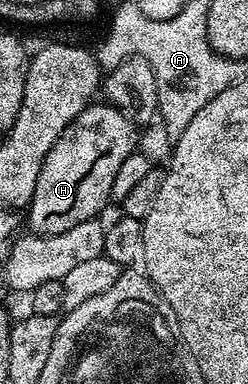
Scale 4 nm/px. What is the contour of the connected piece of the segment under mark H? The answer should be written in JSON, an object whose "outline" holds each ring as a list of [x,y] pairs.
{"outline":[[[87,105],[71,120],[43,160],[36,181],[37,193],[30,202],[34,209],[38,206],[38,210],[29,211],[29,229],[33,233],[68,232],[68,228],[76,228],[76,224],[98,218],[106,202],[111,201],[112,180],[116,180],[116,171],[130,154],[135,153],[139,131],[134,123],[129,122],[115,106],[96,105]]]}

